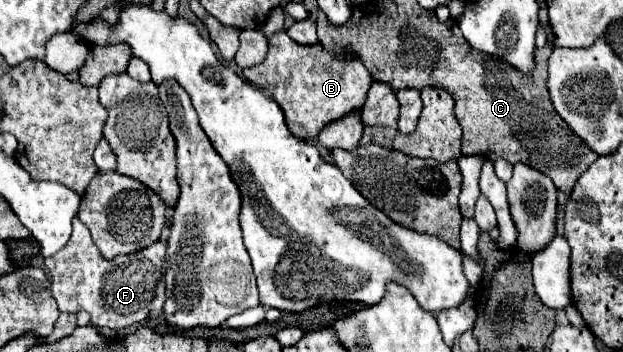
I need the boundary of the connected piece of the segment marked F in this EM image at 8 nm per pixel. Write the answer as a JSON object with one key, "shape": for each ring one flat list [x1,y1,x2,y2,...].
{"shape":[[75,216,69,244,51,258,45,266,51,272,51,292,61,312,77,314,81,310,91,314,95,328,119,330,133,324,143,324,147,318,157,318,165,302,165,250,167,240,159,238,149,248,133,254,121,254,105,260,91,240,87,226]]}

